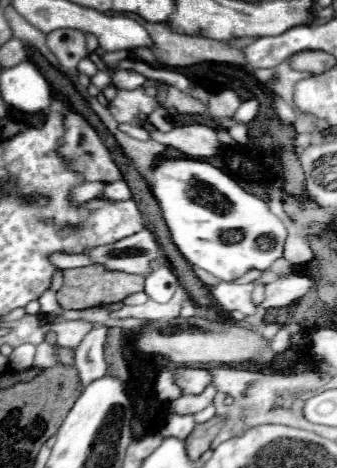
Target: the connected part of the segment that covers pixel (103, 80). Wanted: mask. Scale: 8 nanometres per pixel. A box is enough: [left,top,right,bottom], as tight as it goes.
[91,70,113,90]

